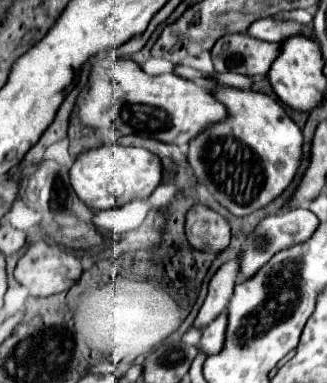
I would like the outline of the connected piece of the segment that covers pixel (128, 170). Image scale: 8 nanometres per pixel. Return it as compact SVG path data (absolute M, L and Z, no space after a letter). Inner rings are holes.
M104 144L84 152L70 168L70 184L78 198L92 210L120 208L132 200L148 200L162 184L162 164L156 154L142 148L126 148L120 144Z

